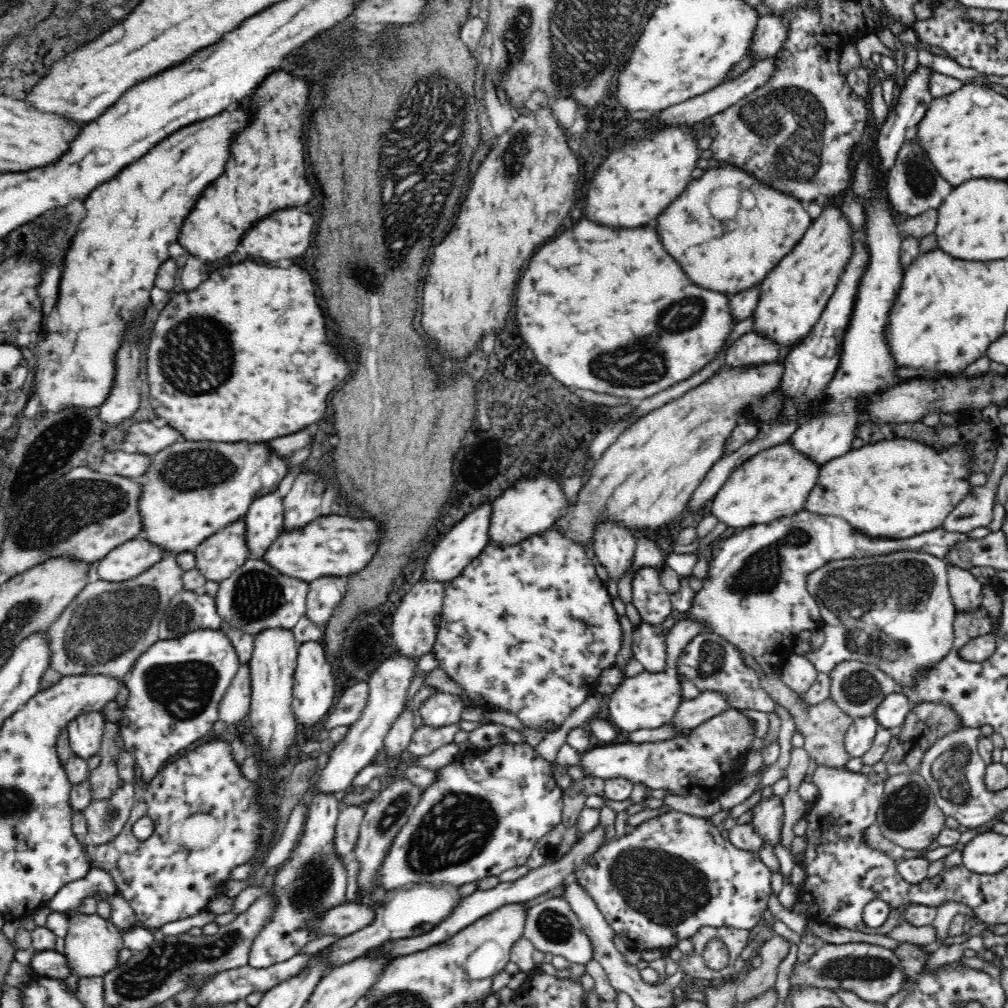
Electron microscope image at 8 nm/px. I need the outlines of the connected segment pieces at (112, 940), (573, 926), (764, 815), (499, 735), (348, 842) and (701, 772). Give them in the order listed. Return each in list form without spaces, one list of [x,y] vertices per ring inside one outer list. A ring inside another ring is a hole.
[[[98,913],[81,914],[69,917],[69,932],[65,937],[63,955],[68,959],[71,968],[78,977],[104,976],[112,971],[118,962],[118,952],[124,948],[123,937],[117,929]]]
[[[554,897],[528,908],[524,923],[523,937],[530,940],[540,952],[563,956],[574,964],[586,965],[593,959],[592,943],[584,934],[578,915],[571,909],[566,899]]]
[[[772,794],[769,798],[761,799],[750,810],[752,811],[750,824],[760,835],[762,842],[773,849],[777,844],[781,844],[784,820],[783,799]]]
[[[486,722],[485,724],[478,725],[474,731],[470,731],[467,741],[472,744],[475,750],[480,750],[505,742],[524,742],[524,735],[516,729]]]
[[[348,805],[340,811],[336,830],[335,847],[341,856],[350,858],[358,840],[365,809],[358,805]]]
[[[727,709],[690,732],[681,733],[670,739],[643,743],[616,743],[615,745],[596,743],[590,750],[582,753],[580,767],[585,775],[598,776],[605,780],[622,777],[633,785],[640,783],[652,791],[668,791],[668,796],[695,796],[700,797],[703,802],[712,802],[718,800],[720,794],[728,790],[729,786],[733,785],[736,776],[743,771],[745,756],[750,752],[757,738],[755,733],[753,720],[739,709]]]

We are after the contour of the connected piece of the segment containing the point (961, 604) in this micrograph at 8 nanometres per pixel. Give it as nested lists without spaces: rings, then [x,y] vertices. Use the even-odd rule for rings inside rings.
[[[947,565],[949,591],[956,614],[979,611],[982,604],[983,584],[968,569]]]

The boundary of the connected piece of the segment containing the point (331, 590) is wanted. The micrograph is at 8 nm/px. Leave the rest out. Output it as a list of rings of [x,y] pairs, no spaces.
[[[327,576],[309,584],[305,615],[325,632],[330,617],[344,598],[347,586],[340,577]]]

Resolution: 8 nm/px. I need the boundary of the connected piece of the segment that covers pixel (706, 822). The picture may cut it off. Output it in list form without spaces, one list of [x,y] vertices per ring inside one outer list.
[[[667,809],[638,825],[632,833],[600,846],[574,870],[574,882],[594,901],[615,936],[636,950],[659,948],[664,952],[703,927],[753,929],[763,920],[761,916],[767,910],[771,874],[758,851],[754,853],[734,846],[726,834],[720,834],[712,825],[710,818]]]

